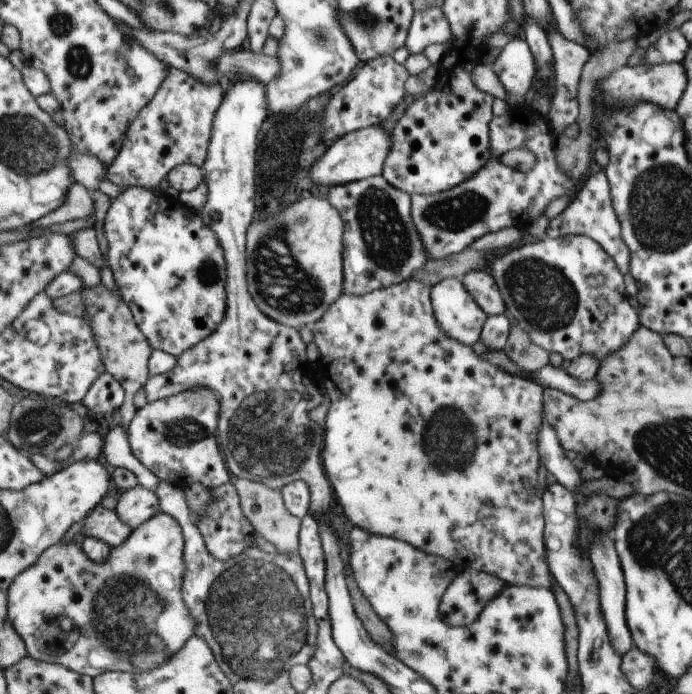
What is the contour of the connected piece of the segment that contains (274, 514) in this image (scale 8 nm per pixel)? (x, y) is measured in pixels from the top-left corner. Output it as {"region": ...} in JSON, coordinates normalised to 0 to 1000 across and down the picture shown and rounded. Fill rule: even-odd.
{"region":[[[342,690],[338,696],[350,720],[353,744],[367,756],[368,769],[396,785],[402,798],[431,797],[435,748],[416,738],[406,707],[358,690]]]}

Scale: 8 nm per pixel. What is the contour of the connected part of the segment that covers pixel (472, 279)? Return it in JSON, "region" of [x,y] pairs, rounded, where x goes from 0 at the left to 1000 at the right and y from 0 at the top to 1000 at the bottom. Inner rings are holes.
{"region":[[[704,388],[678,392],[668,405],[707,457],[730,452],[733,441],[728,441],[725,421]]]}

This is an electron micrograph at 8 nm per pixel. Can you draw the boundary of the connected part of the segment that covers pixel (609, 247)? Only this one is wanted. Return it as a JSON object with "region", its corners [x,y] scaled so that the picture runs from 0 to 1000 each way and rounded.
{"region":[[[857,244],[851,249],[850,259],[841,262],[840,271],[832,277],[832,282],[828,284],[821,297],[801,316],[793,317],[789,340],[809,343],[809,340],[819,337],[855,341],[883,367],[902,398],[910,395],[910,362],[899,346],[896,320],[893,320],[893,313],[884,297],[880,262],[871,244]]]}

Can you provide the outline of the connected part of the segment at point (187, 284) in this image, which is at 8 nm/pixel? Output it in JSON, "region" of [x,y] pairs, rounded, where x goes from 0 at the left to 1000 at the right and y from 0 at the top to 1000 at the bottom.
{"region":[[[188,269],[162,291],[150,330],[158,349],[155,372],[173,422],[185,432],[202,473],[212,480],[224,503],[262,514],[315,473],[327,450],[327,378],[321,349],[285,304],[259,282],[211,269]]]}

